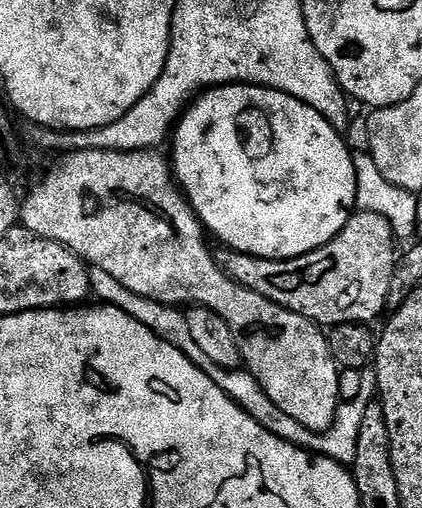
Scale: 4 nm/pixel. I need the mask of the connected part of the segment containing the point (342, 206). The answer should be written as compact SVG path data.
M235 82L231 86L214 86L212 90L206 90L200 96L193 99L188 106L185 107L182 115L177 120L177 125L171 135L171 146L173 142L173 158L171 154L171 169L173 171L174 179L178 186L181 187L181 193L184 194L186 202L188 202L190 208L197 213L197 219L200 220L201 225L205 227L206 231L210 235L213 234L221 241L222 247L238 250L244 254L250 254L256 258L298 258L303 256L307 252L311 252L315 248L319 248L323 244L327 244L332 238L343 229L347 224L349 215L354 213L357 205L357 177L355 176L355 164L353 163L354 151L349 150L349 146L344 142L342 131L331 128L331 124L327 124L327 120L323 120L323 116L319 116L319 112L315 112L315 108L311 108L307 104L303 104L303 100L295 100L295 96L287 96L283 92L273 90L269 86L246 86L244 82Z

